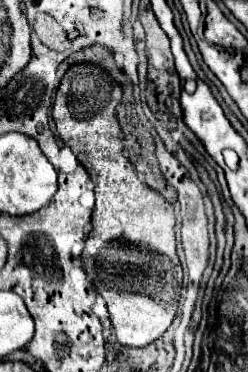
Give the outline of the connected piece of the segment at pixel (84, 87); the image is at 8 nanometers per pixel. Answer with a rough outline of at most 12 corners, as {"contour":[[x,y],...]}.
{"contour":[[76,63],[52,107],[94,181],[82,267],[118,343],[176,315],[174,207],[122,155],[122,87]]}

